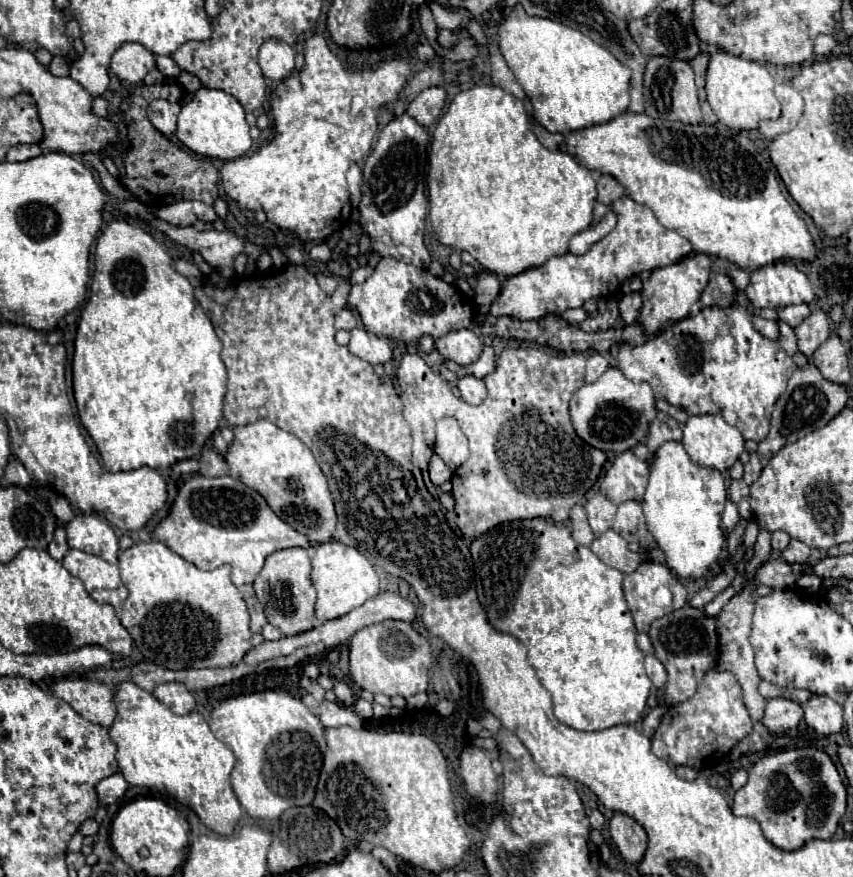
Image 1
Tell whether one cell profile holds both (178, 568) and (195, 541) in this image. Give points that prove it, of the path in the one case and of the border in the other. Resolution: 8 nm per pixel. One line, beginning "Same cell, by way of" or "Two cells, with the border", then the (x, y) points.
Two cells, with the border (154, 540), (160, 540), (160, 543), (167, 544), (182, 559), (188, 560), (192, 565), (201, 570), (212, 570), (220, 567), (220, 565), (228, 564)

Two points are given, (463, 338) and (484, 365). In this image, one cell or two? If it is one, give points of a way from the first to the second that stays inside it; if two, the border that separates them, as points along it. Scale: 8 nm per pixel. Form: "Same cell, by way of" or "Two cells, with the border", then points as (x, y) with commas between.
Two cells, with the border (446, 360), (450, 360), (465, 366), (469, 365), (470, 363), (475, 363), (482, 356), (486, 343)

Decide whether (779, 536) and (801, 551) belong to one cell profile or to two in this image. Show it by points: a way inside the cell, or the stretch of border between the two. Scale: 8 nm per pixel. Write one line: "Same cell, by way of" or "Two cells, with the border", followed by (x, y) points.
Two cells, with the border (779, 554), (782, 551), (784, 551), (786, 547), (788, 547), (791, 538)

